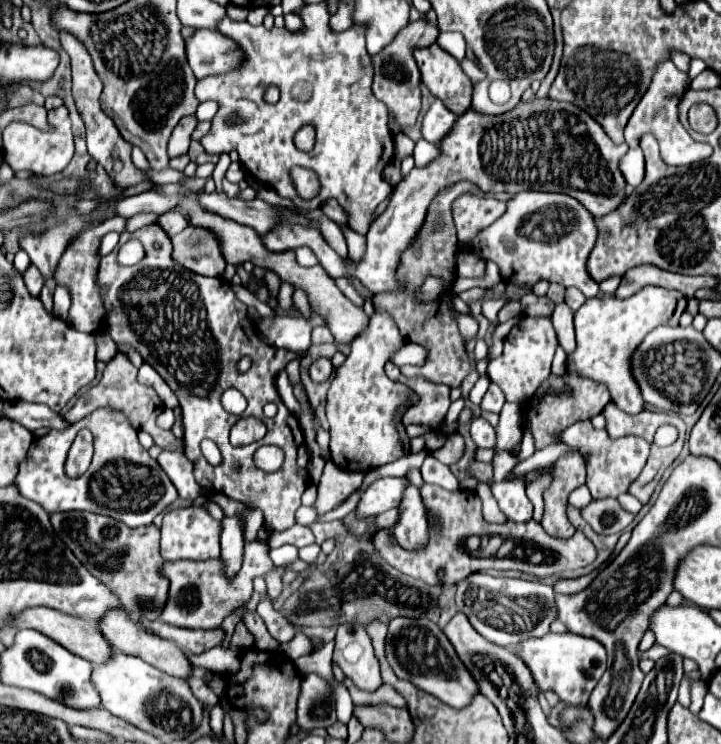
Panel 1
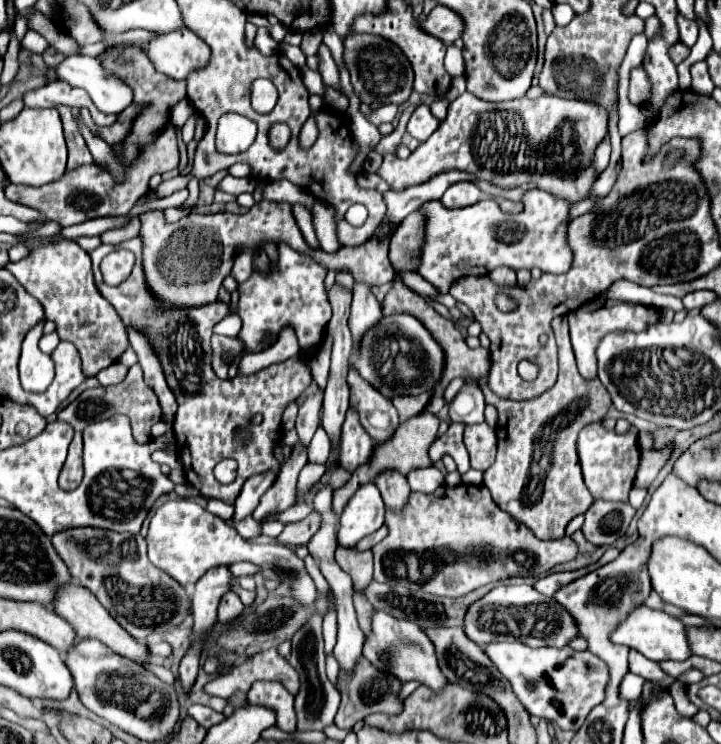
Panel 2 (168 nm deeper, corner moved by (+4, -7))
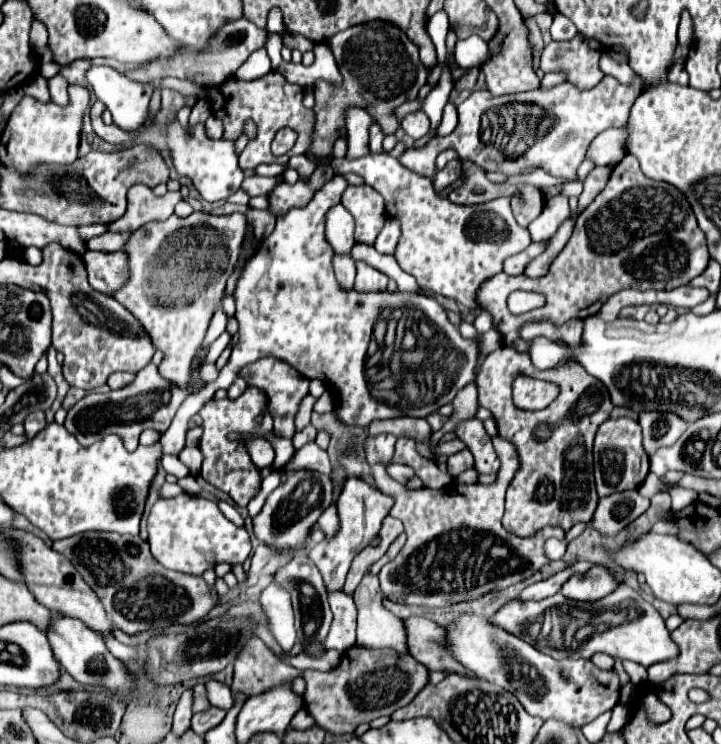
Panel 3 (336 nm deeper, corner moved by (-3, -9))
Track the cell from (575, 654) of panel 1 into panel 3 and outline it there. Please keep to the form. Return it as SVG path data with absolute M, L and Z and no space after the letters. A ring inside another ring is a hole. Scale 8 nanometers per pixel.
M461 616L455 624L447 626L447 644L469 672L505 688L529 714L543 720L555 718L569 726L583 728L605 710L613 710L619 702L621 684L617 670L603 670L583 658L555 660L521 638L505 634L505 630L485 618Z

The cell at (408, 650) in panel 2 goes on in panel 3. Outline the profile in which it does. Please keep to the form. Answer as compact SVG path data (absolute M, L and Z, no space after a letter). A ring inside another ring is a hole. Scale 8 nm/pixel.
M367 572L361 580L361 584L357 586L357 590L353 592L353 600L355 600L357 612L359 612L359 616L357 616L357 646L371 648L371 650L389 648L389 650L395 650L397 654L409 654L405 624L391 610L383 608L383 592L379 588L377 576L371 576Z

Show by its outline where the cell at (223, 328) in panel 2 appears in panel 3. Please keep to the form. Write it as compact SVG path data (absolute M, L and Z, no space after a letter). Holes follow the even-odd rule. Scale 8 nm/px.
M223 332L211 346L209 346L209 358L211 360L215 360L215 358L219 358L219 354L227 348L227 344L229 344L229 340L231 340L231 334L229 332Z

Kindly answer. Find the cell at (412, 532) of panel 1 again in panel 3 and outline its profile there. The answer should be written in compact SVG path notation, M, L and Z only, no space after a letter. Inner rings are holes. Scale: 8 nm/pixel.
M381 434L377 438L369 438L365 442L365 452L367 460L371 466L381 464L385 470L393 464L393 454L395 454L395 436L391 434Z

